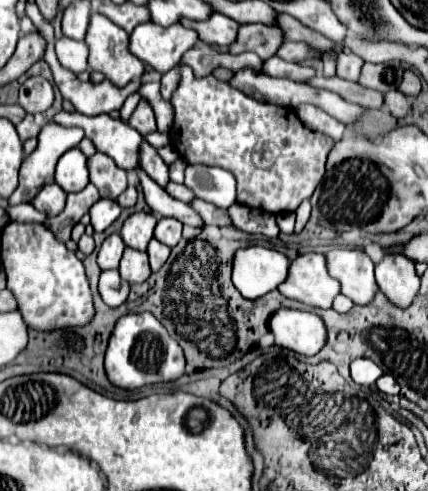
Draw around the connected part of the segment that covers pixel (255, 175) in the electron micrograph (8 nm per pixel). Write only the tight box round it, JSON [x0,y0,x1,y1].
[169,66,335,214]

